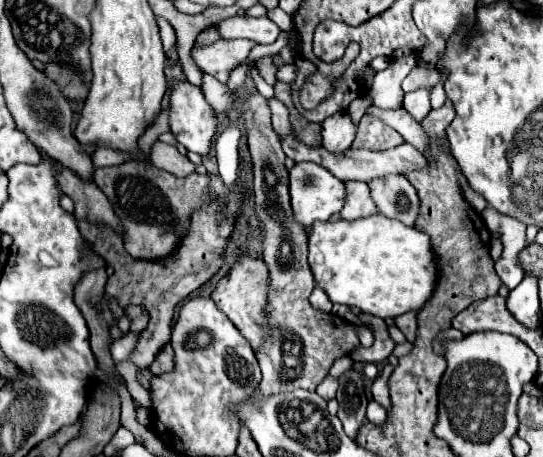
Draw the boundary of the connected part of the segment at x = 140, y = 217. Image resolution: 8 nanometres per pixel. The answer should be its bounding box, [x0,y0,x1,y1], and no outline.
[95,162,207,260]

